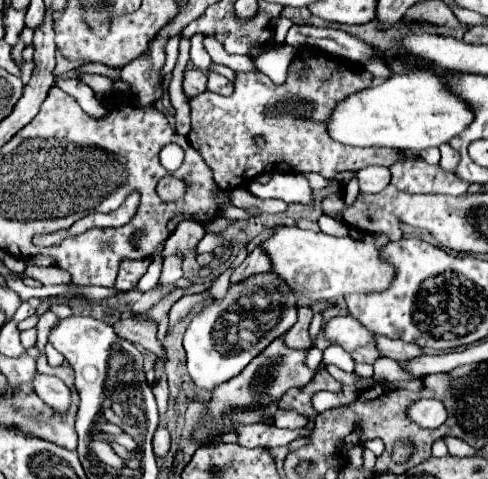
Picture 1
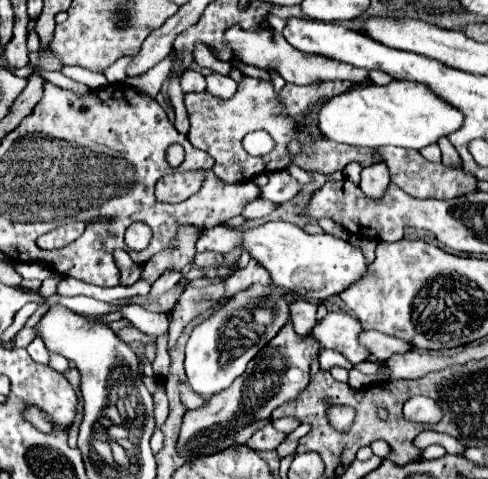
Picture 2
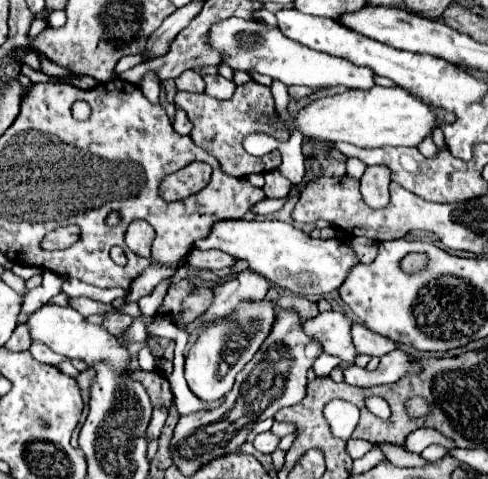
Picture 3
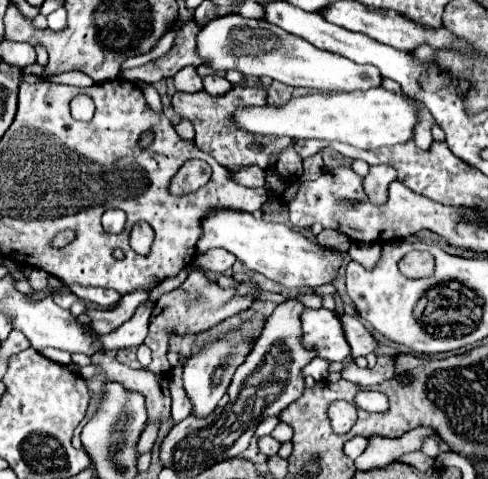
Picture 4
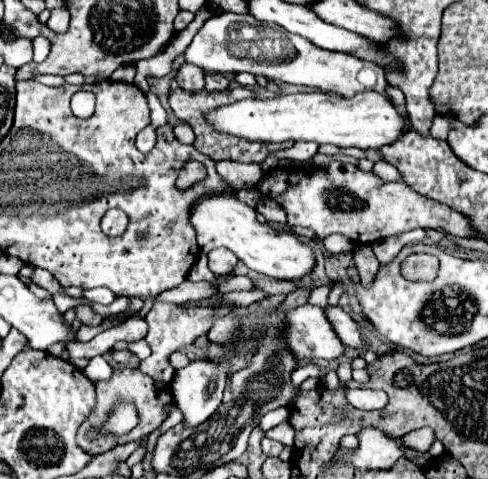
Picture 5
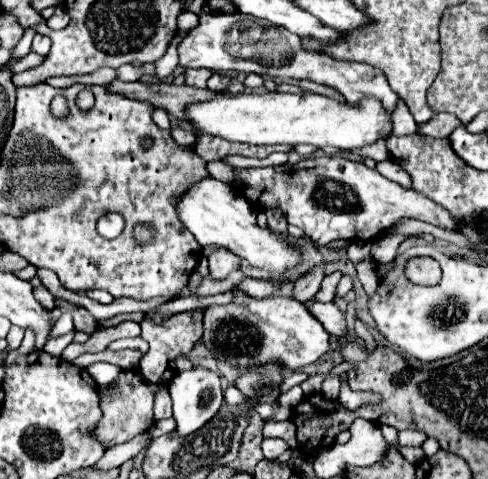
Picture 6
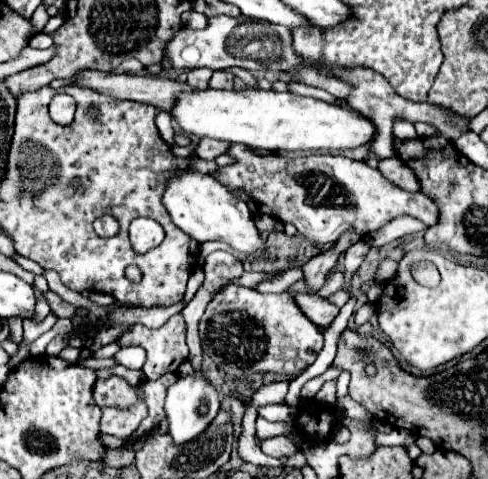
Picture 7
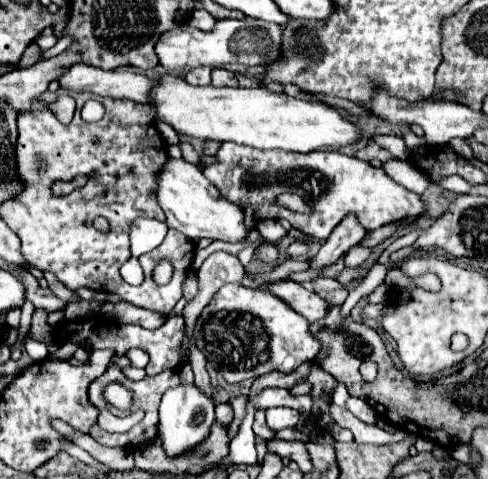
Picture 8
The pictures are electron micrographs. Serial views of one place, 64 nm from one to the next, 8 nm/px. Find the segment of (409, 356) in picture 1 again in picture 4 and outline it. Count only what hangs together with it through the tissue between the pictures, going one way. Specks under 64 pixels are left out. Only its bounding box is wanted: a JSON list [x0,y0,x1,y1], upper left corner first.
[340,314,378,358]

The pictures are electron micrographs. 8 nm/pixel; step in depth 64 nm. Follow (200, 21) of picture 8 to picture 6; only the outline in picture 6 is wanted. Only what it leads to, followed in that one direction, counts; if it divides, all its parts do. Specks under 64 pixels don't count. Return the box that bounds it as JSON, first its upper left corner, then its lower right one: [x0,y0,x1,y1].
[178,12,198,30]

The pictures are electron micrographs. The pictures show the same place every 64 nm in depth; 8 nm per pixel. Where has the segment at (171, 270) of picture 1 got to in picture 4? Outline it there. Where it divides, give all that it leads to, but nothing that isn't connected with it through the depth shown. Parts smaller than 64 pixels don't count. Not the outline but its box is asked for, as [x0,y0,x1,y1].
[100,300,156,350]

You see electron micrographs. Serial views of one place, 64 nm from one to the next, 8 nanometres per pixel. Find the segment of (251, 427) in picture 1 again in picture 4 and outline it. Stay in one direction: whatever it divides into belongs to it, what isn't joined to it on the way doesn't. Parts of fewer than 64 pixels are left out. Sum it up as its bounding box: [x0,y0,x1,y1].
[258,436,280,456]

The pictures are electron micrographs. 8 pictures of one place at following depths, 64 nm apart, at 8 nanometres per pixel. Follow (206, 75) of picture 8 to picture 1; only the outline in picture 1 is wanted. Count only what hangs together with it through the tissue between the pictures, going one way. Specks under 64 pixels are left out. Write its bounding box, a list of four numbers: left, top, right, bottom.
[182,70,206,100]

